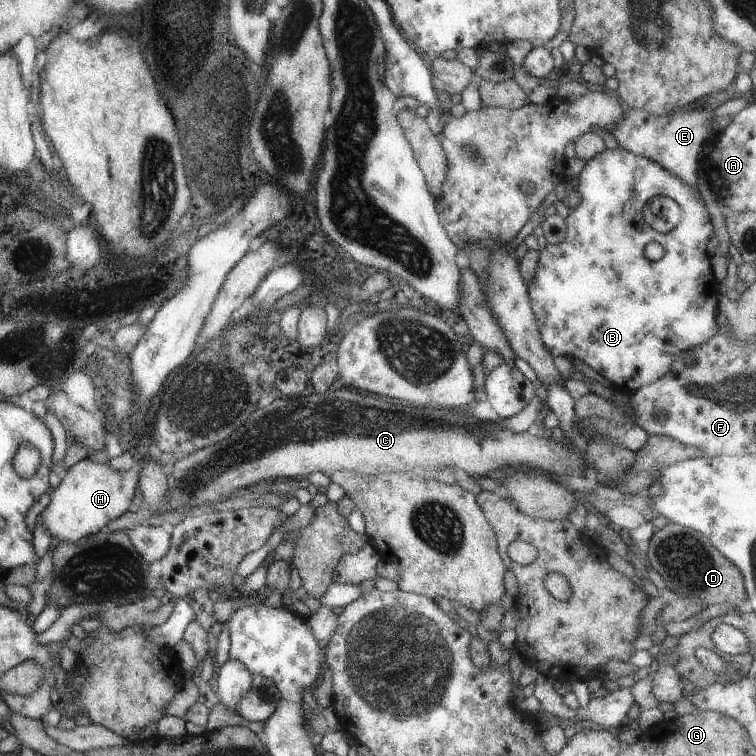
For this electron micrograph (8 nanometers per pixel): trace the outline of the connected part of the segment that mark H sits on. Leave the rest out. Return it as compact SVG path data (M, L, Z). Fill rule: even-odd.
M89 458L66 470L60 486L51 494L48 506L38 515L37 522L51 537L66 543L74 543L86 536L96 535L111 521L121 517L130 508L142 471L142 462L130 470L113 470L106 464L98 464Z

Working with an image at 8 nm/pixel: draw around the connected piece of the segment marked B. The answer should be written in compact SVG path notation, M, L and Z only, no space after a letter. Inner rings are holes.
M619 147L616 150L605 149L591 160L586 161L585 164L578 178L578 186L575 188L580 198L579 204L571 210L570 215L565 220L567 227L566 239L561 244L549 245L541 252L536 277L529 286L529 298L532 311L538 322L542 341L554 358L562 355L570 360L582 360L586 365L592 367L594 371L610 381L614 388L634 394L644 386L664 377L673 365L674 360L678 357L678 354L688 348L703 344L719 331L717 324L717 298L720 296L718 292L720 283L713 276L711 265L709 264L710 256L707 253L707 243L714 236L713 226L709 218L709 211L698 190L694 191L689 185L681 182L655 161L634 155L632 152ZM656 196L674 200L683 211L680 223L668 233L658 233L650 229L642 217L644 204L650 198ZM653 241L660 243L665 251L665 256L658 262L646 259L643 254L646 245Z

